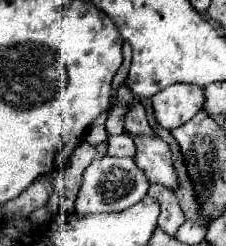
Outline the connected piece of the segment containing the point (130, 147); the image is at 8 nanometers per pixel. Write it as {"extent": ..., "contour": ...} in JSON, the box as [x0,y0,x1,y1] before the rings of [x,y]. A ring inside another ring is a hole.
{"extent":[107,132,135,158],"contour":[[[123,132],[119,136],[109,136],[109,148],[107,148],[107,156],[127,156],[131,158],[131,154],[135,154],[135,144],[131,144],[131,134]]]}

